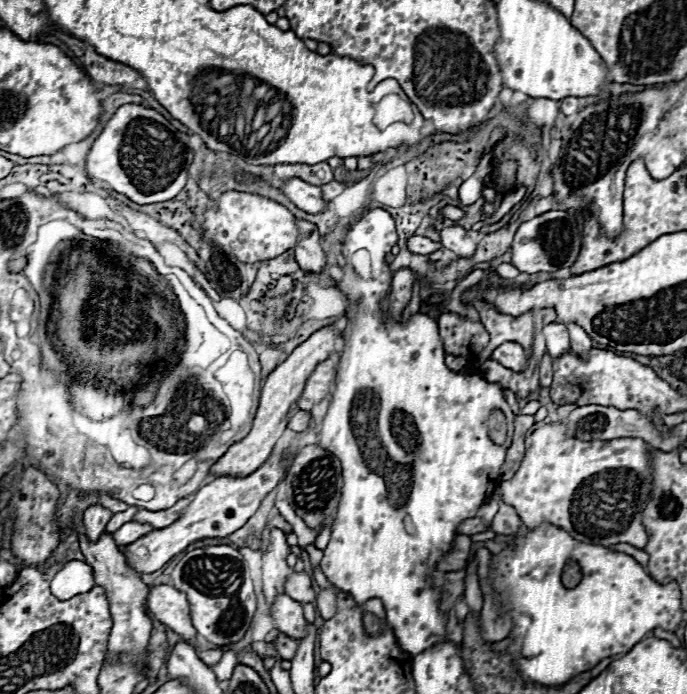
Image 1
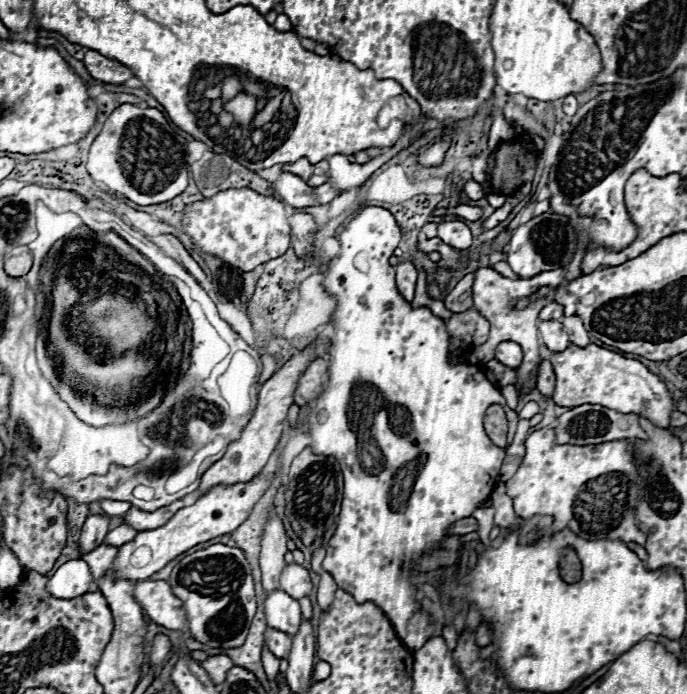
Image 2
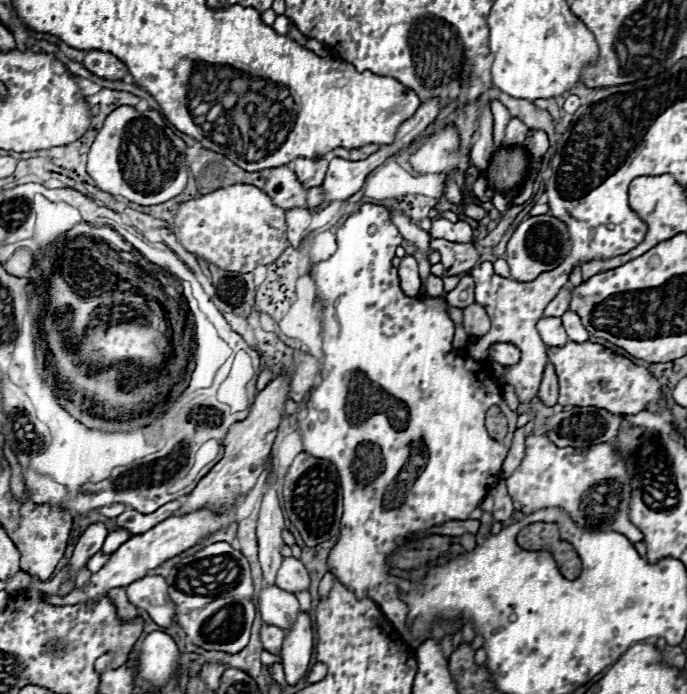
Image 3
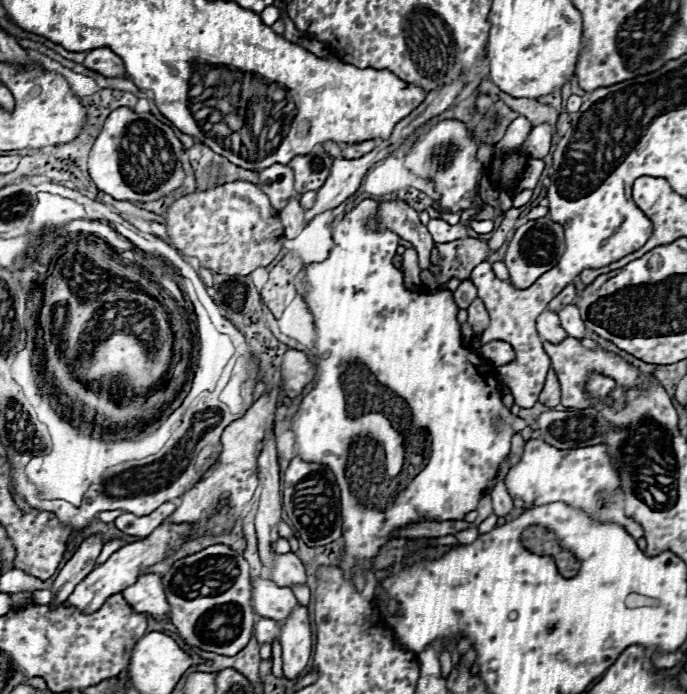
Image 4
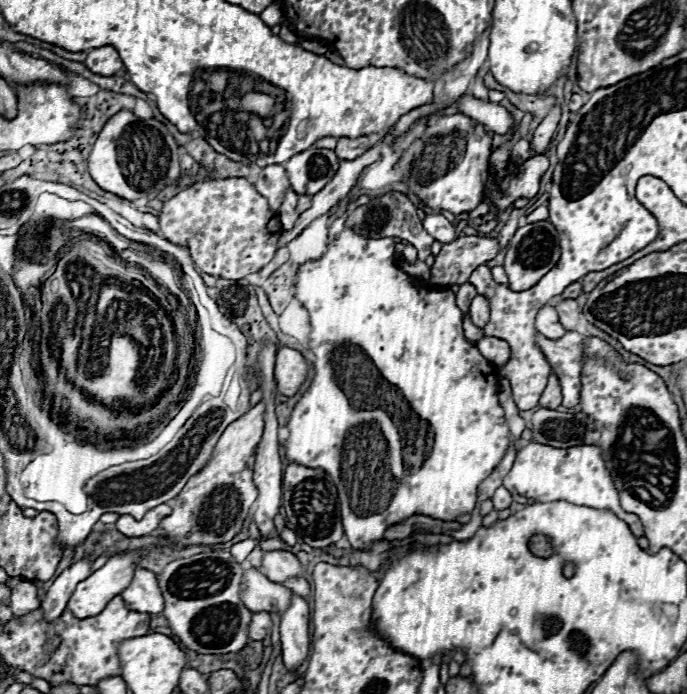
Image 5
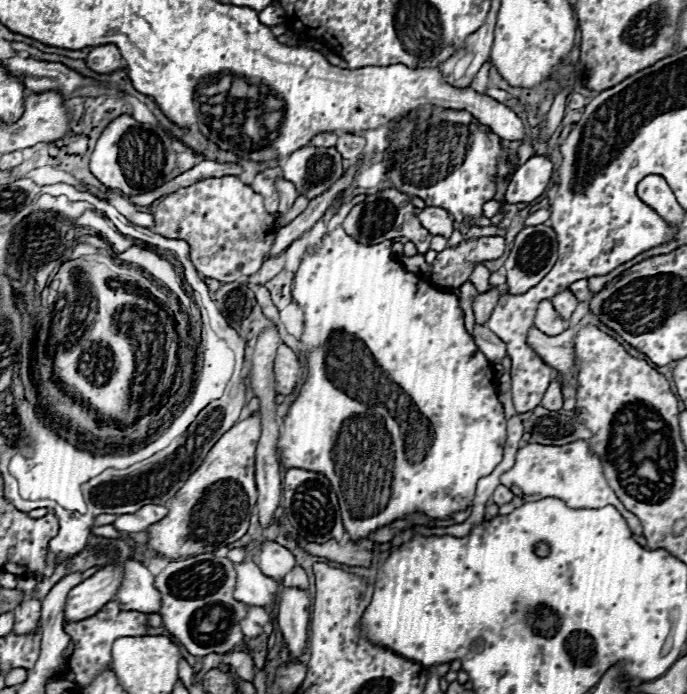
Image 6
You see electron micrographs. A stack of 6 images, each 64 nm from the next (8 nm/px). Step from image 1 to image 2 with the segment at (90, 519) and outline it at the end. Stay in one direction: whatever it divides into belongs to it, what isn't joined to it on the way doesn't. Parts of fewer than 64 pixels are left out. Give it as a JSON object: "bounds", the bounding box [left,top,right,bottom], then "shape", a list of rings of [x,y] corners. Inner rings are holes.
{"bounds":[78,514,110,558],"shape":[[[104,514],[88,516],[78,542],[80,558],[84,556],[84,552],[92,552],[92,548],[98,548],[104,542],[104,536],[108,534],[108,522],[110,522],[110,516],[104,516]]]}

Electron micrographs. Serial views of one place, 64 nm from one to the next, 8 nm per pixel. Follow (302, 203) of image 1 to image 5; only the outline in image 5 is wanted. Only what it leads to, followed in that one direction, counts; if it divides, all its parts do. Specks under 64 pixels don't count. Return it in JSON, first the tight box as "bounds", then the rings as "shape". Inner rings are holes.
{"bounds":[254,164,290,210],"shape":[[[280,164],[266,166],[258,174],[258,180],[254,184],[254,188],[268,200],[268,204],[270,204],[272,210],[278,210],[278,206],[282,204],[282,194],[284,194],[284,190],[288,186],[290,186],[290,182],[288,182],[286,170]]]}

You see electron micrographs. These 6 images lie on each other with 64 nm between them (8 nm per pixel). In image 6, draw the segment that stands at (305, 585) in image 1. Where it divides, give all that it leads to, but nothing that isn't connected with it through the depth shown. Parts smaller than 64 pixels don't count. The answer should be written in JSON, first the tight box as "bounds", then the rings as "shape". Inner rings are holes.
{"bounds":[258,540,296,578],"shape":[[[264,540],[264,544],[260,544],[258,548],[260,548],[258,566],[270,578],[284,578],[296,566],[292,552],[274,540]]]}

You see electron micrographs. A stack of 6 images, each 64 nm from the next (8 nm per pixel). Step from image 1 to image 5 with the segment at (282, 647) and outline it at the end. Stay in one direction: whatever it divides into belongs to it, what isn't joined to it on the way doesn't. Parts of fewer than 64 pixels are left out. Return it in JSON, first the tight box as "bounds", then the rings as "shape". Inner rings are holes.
{"bounds":[248,612,270,640],"shape":[[[254,612],[248,624],[248,638],[250,640],[264,640],[270,628],[270,614],[268,612]]]}

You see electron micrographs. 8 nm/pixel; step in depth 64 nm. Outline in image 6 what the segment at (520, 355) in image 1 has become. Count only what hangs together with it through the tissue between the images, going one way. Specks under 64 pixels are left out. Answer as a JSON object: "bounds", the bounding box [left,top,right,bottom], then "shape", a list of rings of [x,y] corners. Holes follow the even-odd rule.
{"bounds":[474,324,506,364],"shape":[[[474,324],[474,340],[484,356],[494,364],[506,356],[506,344],[496,334],[488,332],[488,328],[484,328],[482,324]]]}

